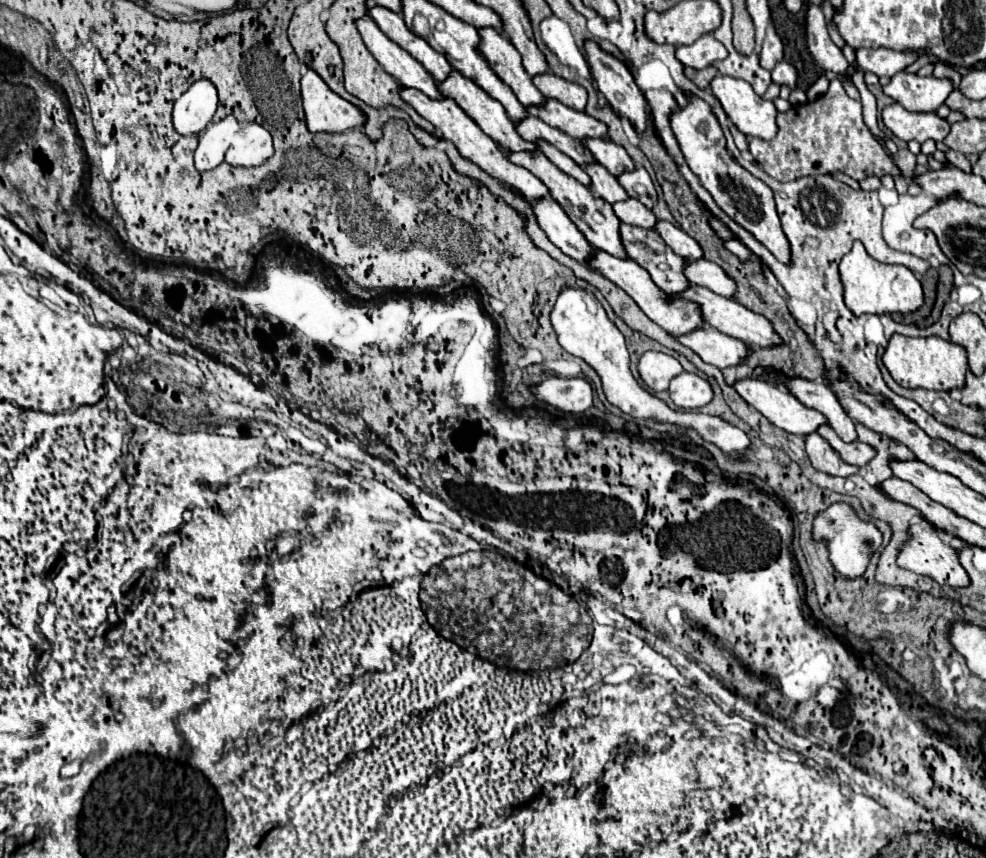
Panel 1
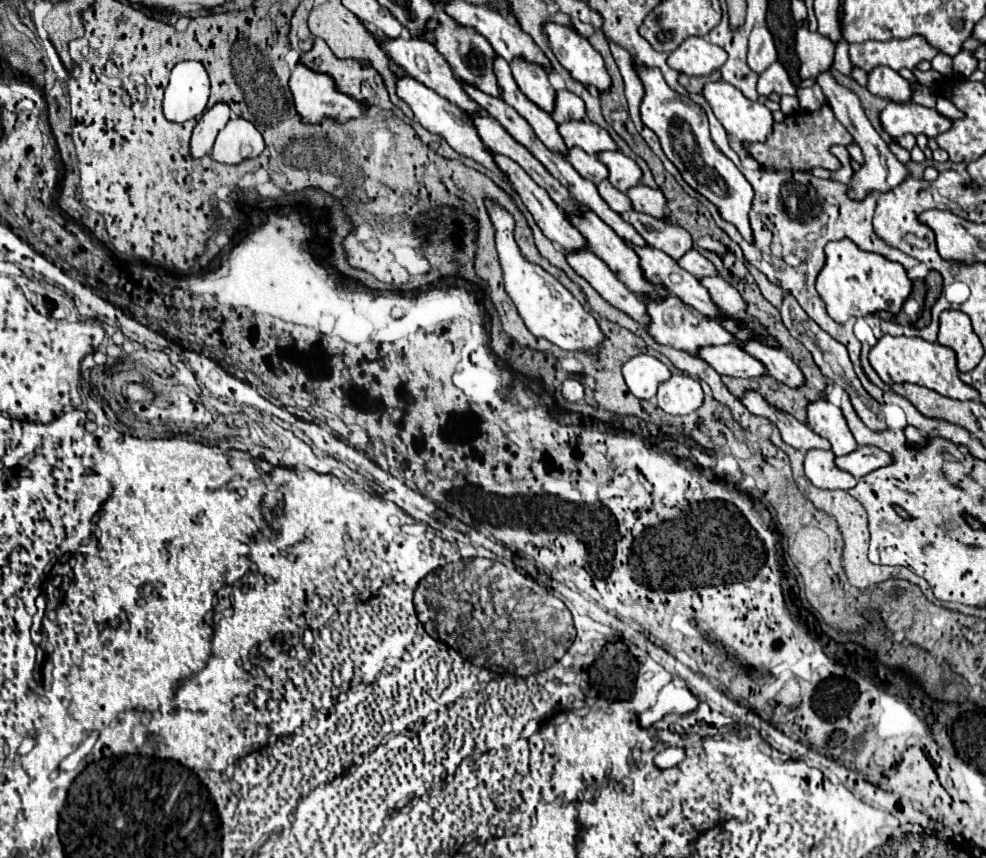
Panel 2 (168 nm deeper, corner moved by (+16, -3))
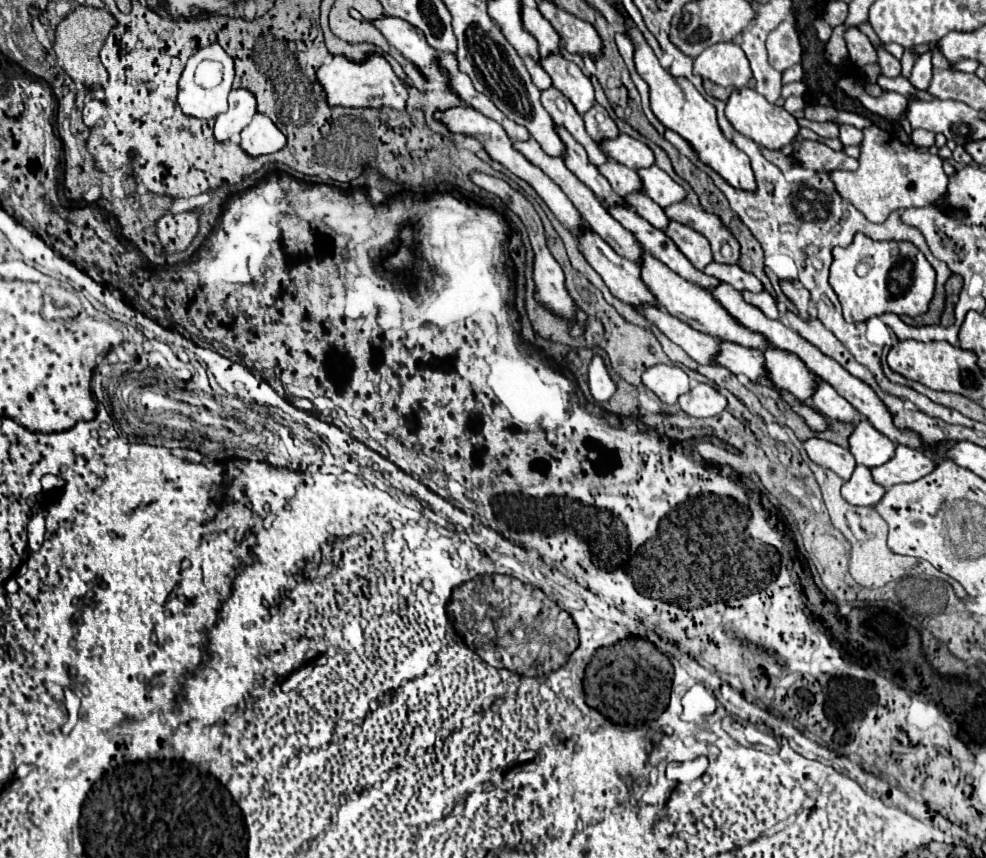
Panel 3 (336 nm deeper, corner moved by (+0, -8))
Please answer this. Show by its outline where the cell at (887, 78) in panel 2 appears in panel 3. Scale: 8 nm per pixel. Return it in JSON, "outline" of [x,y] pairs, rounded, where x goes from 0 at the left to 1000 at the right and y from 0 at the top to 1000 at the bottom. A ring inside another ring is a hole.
{"outline":[[[890,58],[890,75],[895,79],[895,86],[899,91],[909,91],[913,89],[913,70],[909,70],[905,63],[899,58]]]}

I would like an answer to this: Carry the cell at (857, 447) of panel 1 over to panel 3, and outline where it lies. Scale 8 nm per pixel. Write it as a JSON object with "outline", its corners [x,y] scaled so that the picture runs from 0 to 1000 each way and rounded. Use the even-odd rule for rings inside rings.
{"outline":[[[907,515],[907,520],[909,520],[907,531],[899,541],[882,548],[888,564],[903,569],[913,562],[927,562],[947,545],[945,534],[935,529],[933,524],[921,522],[911,515]]]}

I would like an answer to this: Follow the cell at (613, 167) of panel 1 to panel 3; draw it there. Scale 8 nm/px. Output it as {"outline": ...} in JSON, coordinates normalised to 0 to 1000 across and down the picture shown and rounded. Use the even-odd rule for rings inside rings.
{"outline":[[[665,191],[657,196],[647,196],[645,198],[649,210],[651,210],[651,224],[661,231],[667,240],[675,242],[684,235],[694,233],[696,224],[690,214],[686,214],[673,198],[669,198]]]}

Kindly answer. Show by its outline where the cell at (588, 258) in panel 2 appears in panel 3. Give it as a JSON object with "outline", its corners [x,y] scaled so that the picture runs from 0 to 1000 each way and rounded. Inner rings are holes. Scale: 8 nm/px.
{"outline":[[[651,354],[645,361],[657,375],[661,375],[675,394],[680,394],[684,401],[688,401],[700,417],[704,417],[710,424],[724,424],[722,415],[728,410],[728,396],[726,394],[704,385],[702,380],[698,380],[692,373],[673,364],[669,357]]]}

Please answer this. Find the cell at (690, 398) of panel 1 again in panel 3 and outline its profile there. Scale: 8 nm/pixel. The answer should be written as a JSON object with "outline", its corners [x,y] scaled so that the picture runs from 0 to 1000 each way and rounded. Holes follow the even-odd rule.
{"outline":[[[702,448],[702,452],[688,464],[690,476],[704,487],[720,487],[736,476],[736,464],[720,448]]]}

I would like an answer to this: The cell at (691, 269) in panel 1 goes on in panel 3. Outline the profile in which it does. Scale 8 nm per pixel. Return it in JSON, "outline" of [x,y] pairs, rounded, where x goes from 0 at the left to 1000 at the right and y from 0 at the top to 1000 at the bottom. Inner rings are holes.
{"outline":[[[773,338],[773,340],[753,340],[753,347],[755,347],[759,354],[771,359],[779,371],[783,371],[783,373],[789,371],[787,352],[785,352],[785,347],[783,347],[777,338]]]}

